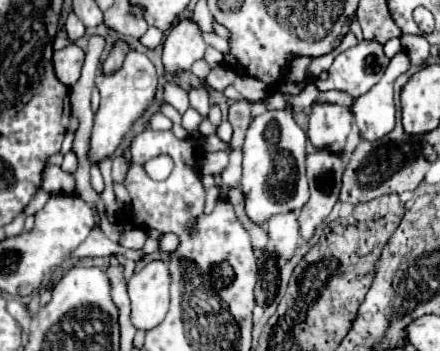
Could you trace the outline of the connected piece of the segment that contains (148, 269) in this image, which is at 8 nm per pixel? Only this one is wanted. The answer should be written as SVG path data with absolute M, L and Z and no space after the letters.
M151 261L129 279L131 323L135 329L155 329L169 309L169 267L165 261Z

